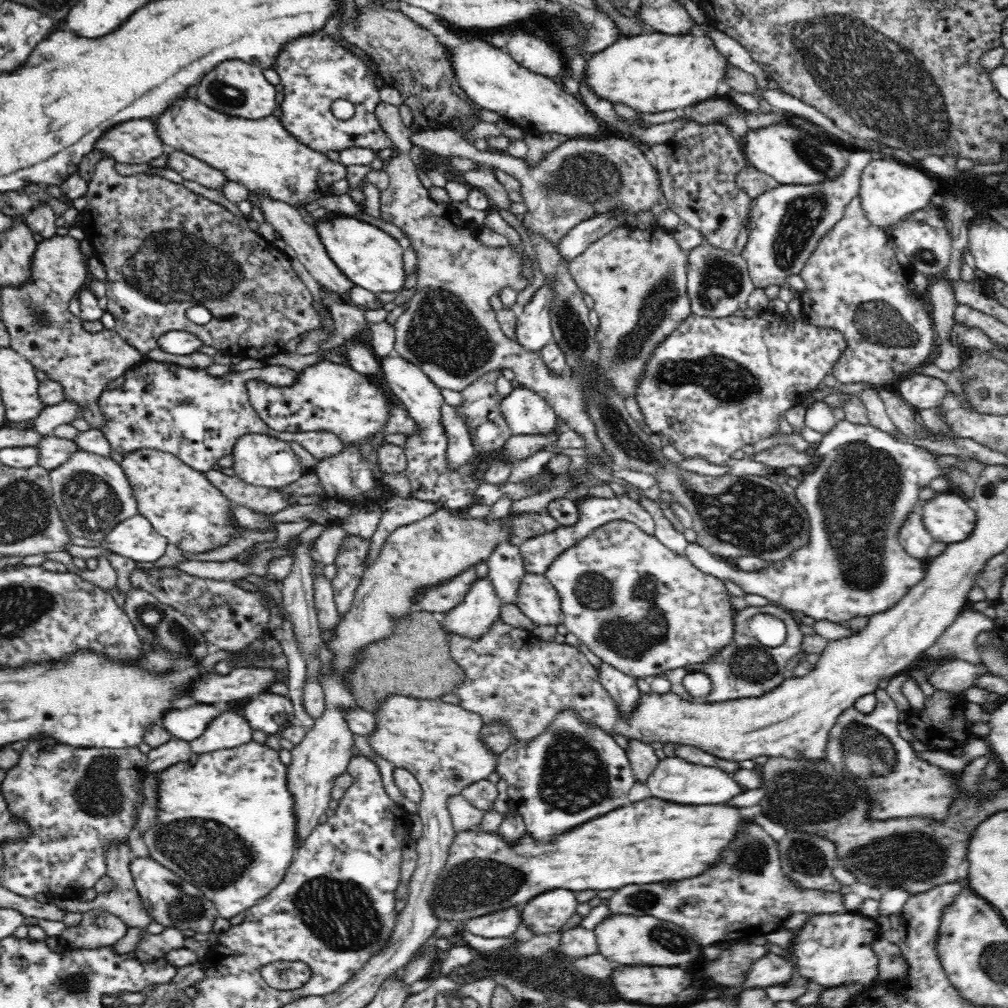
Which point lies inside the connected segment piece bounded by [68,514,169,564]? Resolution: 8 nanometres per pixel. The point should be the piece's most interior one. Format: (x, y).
(135, 539)

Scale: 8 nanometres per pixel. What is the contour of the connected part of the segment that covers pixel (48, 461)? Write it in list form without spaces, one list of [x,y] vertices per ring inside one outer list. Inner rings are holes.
[[[43,436],[35,446],[38,449],[37,465],[47,471],[59,467],[78,447],[73,440],[52,436]]]

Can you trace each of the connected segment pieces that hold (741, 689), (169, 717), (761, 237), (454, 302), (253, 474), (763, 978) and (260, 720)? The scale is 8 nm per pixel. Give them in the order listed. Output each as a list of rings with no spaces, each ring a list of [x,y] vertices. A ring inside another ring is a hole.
[[[776,604],[755,607],[747,605],[742,609],[734,608],[734,634],[731,636],[730,642],[725,647],[720,648],[720,652],[710,656],[710,660],[706,660],[706,662],[665,670],[660,676],[670,681],[672,692],[680,695],[687,701],[692,700],[692,698],[683,687],[683,678],[690,672],[704,672],[712,679],[712,692],[708,694],[707,698],[710,703],[720,703],[730,699],[750,699],[765,695],[784,682],[788,677],[786,674],[788,662],[801,652],[801,642],[804,635],[798,629],[798,626],[797,617]],[[756,614],[771,614],[785,622],[787,638],[784,644],[769,647],[762,643],[756,643],[754,639],[746,635],[746,624],[750,624],[750,618]]]
[[[194,704],[188,708],[174,708],[168,710],[162,718],[162,726],[182,740],[194,740],[203,734],[210,720],[217,716],[214,706],[208,704]]]
[[[851,149],[847,170],[837,180],[826,180],[815,186],[781,185],[752,199],[747,218],[748,240],[742,257],[748,263],[748,272],[756,287],[782,287],[784,276],[799,274],[818,240],[842,220],[846,205],[859,194],[861,174],[876,156],[872,150]]]
[[[410,152],[402,153],[394,158],[391,158],[389,161],[385,163],[384,169],[390,175],[390,187],[387,190],[381,192],[380,198],[380,212],[381,217],[388,224],[394,224],[402,234],[406,238],[408,238],[408,242],[410,246],[414,249],[416,254],[416,266],[415,266],[415,281],[416,284],[414,286],[414,294],[412,298],[410,298],[407,307],[404,309],[404,312],[399,317],[399,320],[396,322],[394,328],[396,331],[396,351],[398,351],[398,355],[404,357],[406,360],[418,365],[422,371],[430,377],[430,380],[434,381],[434,384],[438,388],[450,388],[450,390],[457,390],[460,392],[464,390],[466,386],[472,384],[472,382],[477,381],[481,376],[488,374],[488,372],[496,372],[496,370],[503,370],[504,368],[514,369],[516,376],[515,379],[519,382],[520,385],[524,385],[530,389],[534,389],[536,393],[542,396],[543,399],[546,399],[546,402],[550,404],[553,408],[553,411],[557,414],[558,417],[562,417],[562,419],[566,419],[568,421],[568,427],[570,429],[574,429],[578,431],[578,433],[582,433],[584,437],[586,437],[586,446],[594,446],[594,448],[598,448],[595,450],[595,454],[598,456],[605,456],[603,454],[603,450],[601,450],[601,446],[598,440],[598,437],[595,433],[595,428],[593,422],[590,422],[589,414],[586,414],[586,411],[583,409],[585,405],[585,398],[583,398],[583,390],[581,390],[581,378],[579,376],[575,376],[573,372],[568,368],[566,374],[562,374],[562,376],[557,376],[557,374],[553,374],[542,362],[541,355],[539,352],[528,351],[524,347],[522,347],[518,341],[514,342],[510,340],[500,328],[500,324],[496,319],[496,313],[490,308],[490,300],[494,300],[494,295],[499,295],[504,288],[511,288],[514,292],[526,292],[526,288],[530,288],[532,286],[534,279],[533,277],[528,277],[526,273],[524,273],[524,262],[526,259],[520,258],[518,254],[518,249],[514,247],[514,245],[502,245],[499,247],[494,247],[490,245],[484,244],[480,237],[477,234],[477,227],[470,225],[468,222],[462,220],[458,214],[458,211],[454,209],[450,205],[450,203],[441,203],[438,201],[434,201],[433,197],[429,190],[424,188],[422,182],[420,182],[417,168],[414,161],[412,161],[412,156]]]
[[[248,433],[241,436],[232,447],[230,455],[237,476],[248,484],[278,488],[298,480],[304,474],[300,457],[290,449],[290,445],[268,435]]]
[[[768,951],[764,953],[760,960],[754,962],[752,972],[748,974],[744,986],[734,988],[733,993],[737,994],[746,987],[760,986],[766,988],[767,986],[790,980],[790,977],[794,977],[792,972],[790,960],[787,960],[782,955],[776,955]]]
[[[260,693],[250,697],[244,710],[245,721],[251,730],[278,735],[281,730],[295,724],[294,707],[288,696],[274,693]]]

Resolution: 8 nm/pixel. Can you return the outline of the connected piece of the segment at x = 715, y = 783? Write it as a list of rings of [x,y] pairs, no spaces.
[[[666,757],[648,775],[645,784],[650,791],[650,797],[674,804],[700,806],[700,804],[722,804],[722,802],[742,794],[744,791],[738,788],[732,777],[732,773],[722,772],[711,766],[700,766],[680,758]]]

